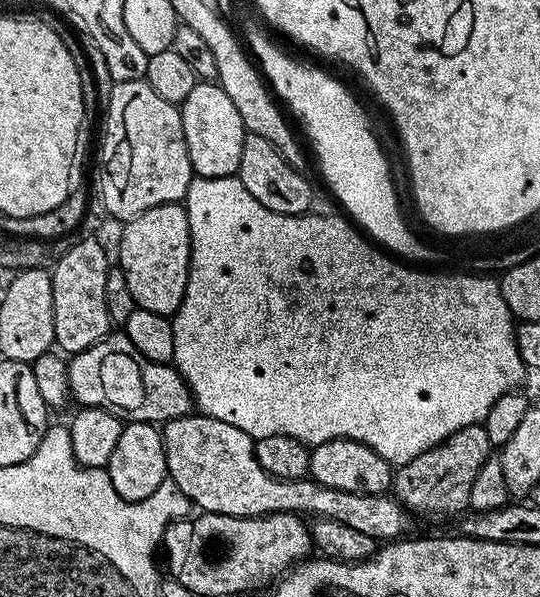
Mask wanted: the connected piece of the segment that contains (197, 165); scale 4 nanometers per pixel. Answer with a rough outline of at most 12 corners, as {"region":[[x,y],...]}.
{"region":[[214,80],[180,103],[195,175],[233,178],[248,133]]}

